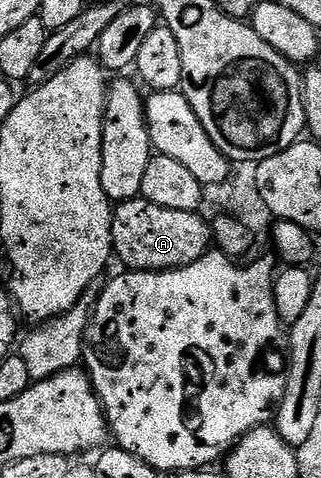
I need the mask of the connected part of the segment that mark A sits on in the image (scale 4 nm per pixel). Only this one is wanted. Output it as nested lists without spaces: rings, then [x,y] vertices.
[[[141,196],[119,202],[113,207],[114,223],[112,224],[112,240],[114,241],[114,254],[123,262],[123,267],[132,270],[175,270],[181,266],[192,264],[206,255],[211,249],[211,223],[201,218],[201,213],[189,210],[180,212],[172,208],[160,208]]]

